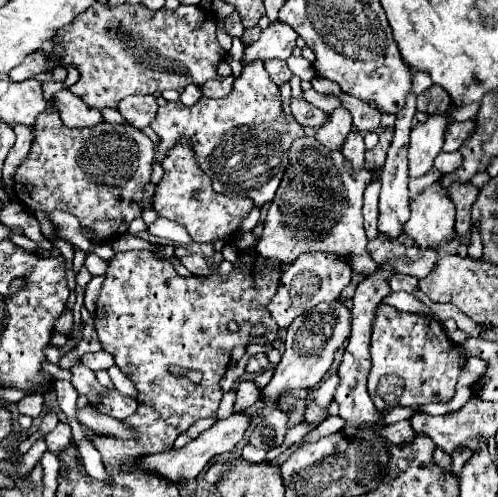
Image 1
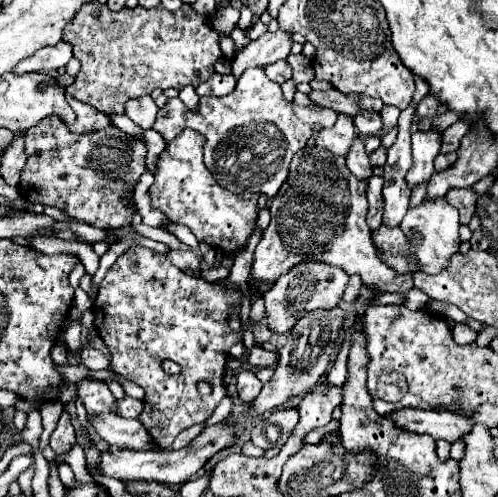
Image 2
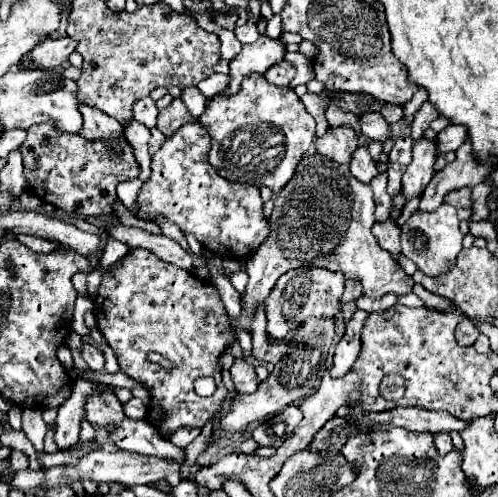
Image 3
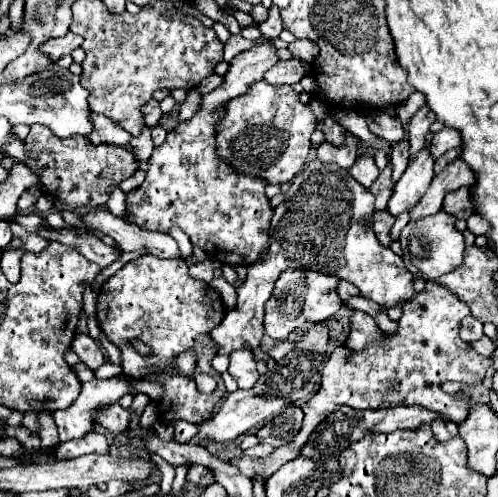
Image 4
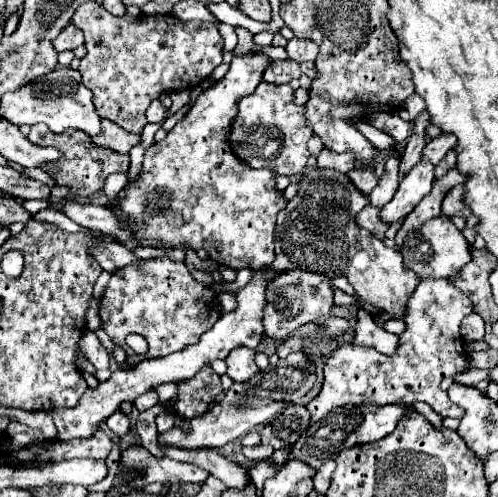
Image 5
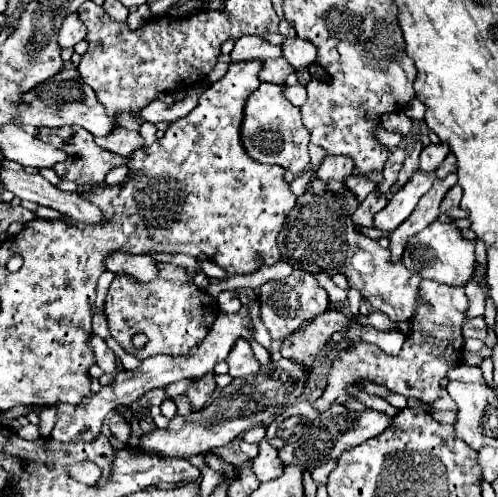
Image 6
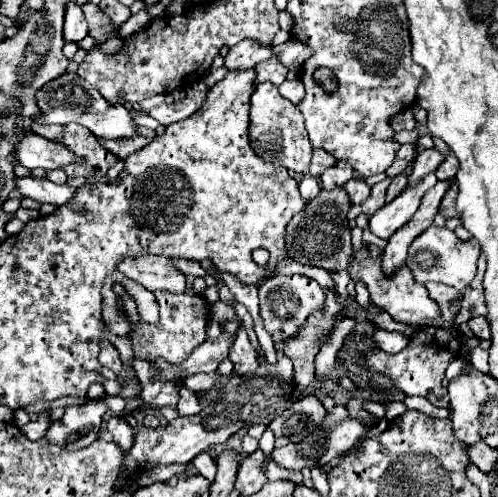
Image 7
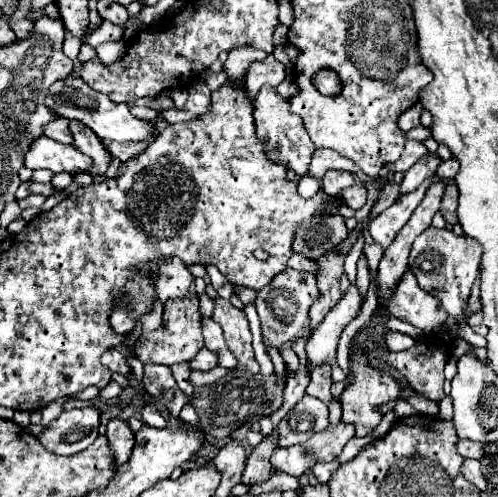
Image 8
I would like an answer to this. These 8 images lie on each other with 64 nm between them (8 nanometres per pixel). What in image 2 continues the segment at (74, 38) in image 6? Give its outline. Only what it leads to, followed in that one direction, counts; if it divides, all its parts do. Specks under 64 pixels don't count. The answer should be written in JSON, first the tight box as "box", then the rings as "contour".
{"box":[14,40,72,72],"contour":[[[60,40],[54,46],[46,46],[36,50],[32,56],[24,58],[20,64],[16,64],[14,72],[52,72],[54,68],[64,68],[68,60],[72,58],[72,44],[66,40]]]}

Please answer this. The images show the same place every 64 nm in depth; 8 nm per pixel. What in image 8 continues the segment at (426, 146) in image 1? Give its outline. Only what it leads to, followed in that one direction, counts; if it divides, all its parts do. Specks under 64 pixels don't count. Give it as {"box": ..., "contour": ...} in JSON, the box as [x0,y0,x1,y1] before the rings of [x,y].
{"box":[368,180,430,250],"contour":[[[424,180],[424,184],[420,184],[420,188],[416,192],[402,196],[396,204],[392,204],[388,210],[378,214],[370,222],[368,230],[370,230],[376,244],[380,244],[386,250],[394,242],[396,234],[404,228],[404,224],[410,220],[414,208],[420,204],[428,186],[430,186],[430,180]]]}

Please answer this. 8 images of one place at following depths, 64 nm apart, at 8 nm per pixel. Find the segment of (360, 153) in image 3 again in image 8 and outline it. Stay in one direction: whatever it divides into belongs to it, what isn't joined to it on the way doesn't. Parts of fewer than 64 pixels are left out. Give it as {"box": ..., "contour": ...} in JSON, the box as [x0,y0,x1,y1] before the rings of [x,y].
{"box":[340,184,366,210],"contour":[[[354,184],[352,188],[346,188],[340,194],[340,200],[350,206],[352,210],[360,210],[366,204],[366,188],[362,184]]]}

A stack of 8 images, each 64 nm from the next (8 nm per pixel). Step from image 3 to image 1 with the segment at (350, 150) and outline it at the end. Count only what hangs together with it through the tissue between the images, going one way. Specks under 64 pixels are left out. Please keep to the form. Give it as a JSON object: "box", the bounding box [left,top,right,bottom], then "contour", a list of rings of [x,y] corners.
{"box":[316,108,352,150],"contour":[[[336,108],[330,114],[330,122],[316,130],[316,140],[330,150],[340,150],[350,132],[352,132],[350,112],[346,108]]]}

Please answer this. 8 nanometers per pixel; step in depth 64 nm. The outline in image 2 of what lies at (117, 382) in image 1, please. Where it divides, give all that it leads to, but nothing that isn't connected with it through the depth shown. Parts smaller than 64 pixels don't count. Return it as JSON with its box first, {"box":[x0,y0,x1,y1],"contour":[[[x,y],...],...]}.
{"box":[118,377,145,400],"contour":[[[123,377],[118,378],[118,383],[122,386],[127,396],[143,400],[145,397],[145,392],[138,385],[134,384],[132,381],[125,379]]]}

